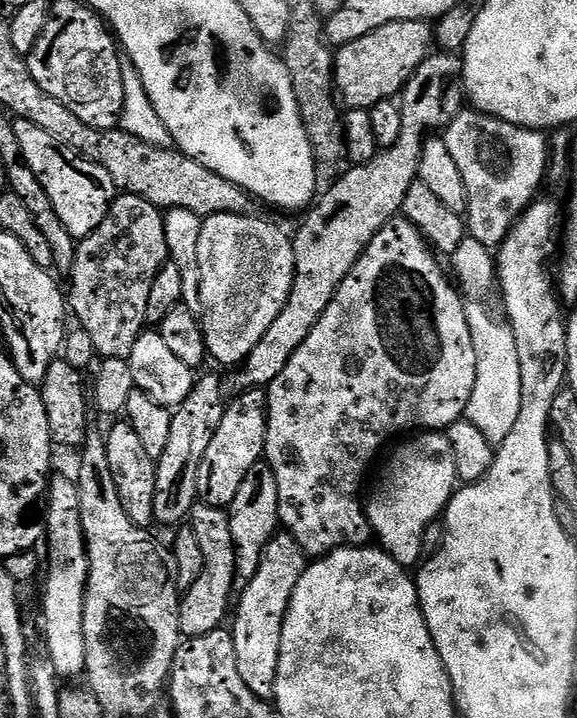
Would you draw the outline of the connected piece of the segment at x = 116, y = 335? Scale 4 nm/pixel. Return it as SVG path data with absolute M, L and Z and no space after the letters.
M125 192L117 195L106 218L102 218L102 226L98 226L94 234L83 237L76 245L76 257L70 273L70 312L71 315L72 312L76 315L76 320L80 323L81 330L88 335L97 357L127 360L134 350L134 342L138 342L140 333L145 331L148 324L146 306L150 299L150 290L154 287L154 278L158 278L158 270L169 263L164 217L165 213L146 202L146 198L138 198Z

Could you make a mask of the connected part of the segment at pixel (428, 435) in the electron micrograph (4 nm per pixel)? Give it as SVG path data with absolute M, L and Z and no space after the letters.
M424 430L411 438L405 439L404 442L405 444L400 448L400 464L393 466L392 473L373 490L372 497L369 500L367 497L366 511L379 547L388 552L390 558L394 558L394 562L401 564L405 570L412 570L421 563L424 556L426 530L433 527L443 517L444 509L447 508L457 491L458 481L456 467L454 466L454 448L444 432Z

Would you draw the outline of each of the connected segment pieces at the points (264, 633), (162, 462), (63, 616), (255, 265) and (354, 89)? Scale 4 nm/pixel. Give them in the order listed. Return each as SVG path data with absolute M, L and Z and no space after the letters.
M277 531L262 554L262 562L258 562L258 574L254 574L254 578L250 578L239 589L234 604L230 631L238 674L242 674L242 682L246 682L246 686L250 686L258 698L266 701L271 701L276 694L282 626L290 598L294 594L294 586L298 586L298 578L302 578L305 567L306 557L302 546L298 546L296 539L288 532Z
M201 375L187 398L173 411L170 439L162 458L156 461L154 521L157 525L180 526L191 517L192 508L198 503L198 466L202 466L202 457L222 422L225 407L226 395L219 378Z
M58 476L51 481L46 493L46 505L48 504L48 520L46 519L48 577L44 580L44 598L40 602L40 612L44 615L44 644L48 647L47 663L51 664L53 673L57 677L72 682L75 681L72 680L75 676L78 678L84 676L84 667L86 666L86 642L82 638L82 614L84 613L86 586L88 585L88 551L82 530L80 492L76 488L76 481L69 477L67 480L64 476Z
M214 214L203 217L198 241L198 263L201 267L201 313L204 341L208 355L220 364L239 366L262 342L262 334L270 330L274 318L282 314L282 306L290 298L296 273L292 236L276 224L259 220L253 214Z
M399 20L386 22L386 26L378 26L378 30L370 30L370 34L358 38L358 42L350 42L346 46L335 49L332 62L332 83L336 86L339 103L345 109L373 108L378 102L399 97L408 79L422 66L422 62L433 51L434 28L427 20Z

